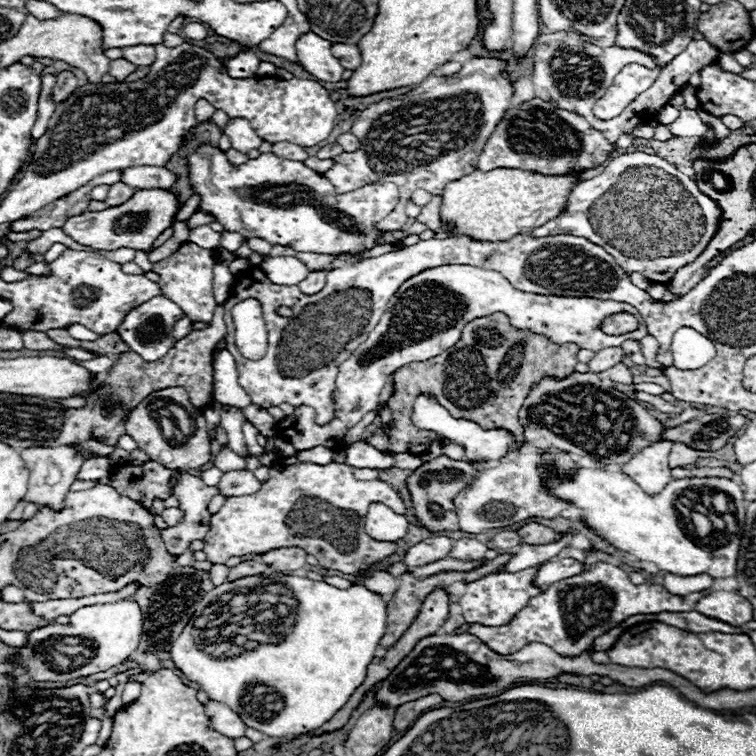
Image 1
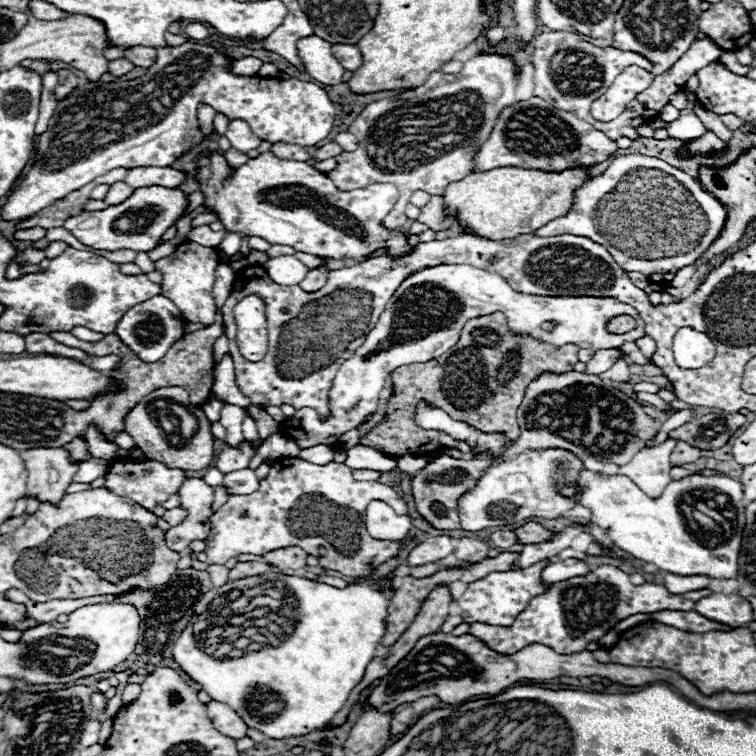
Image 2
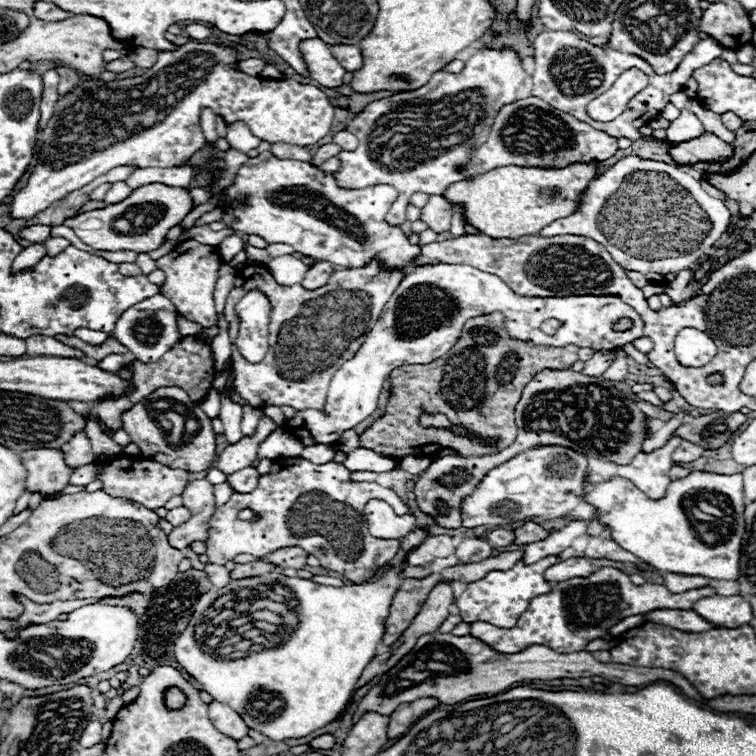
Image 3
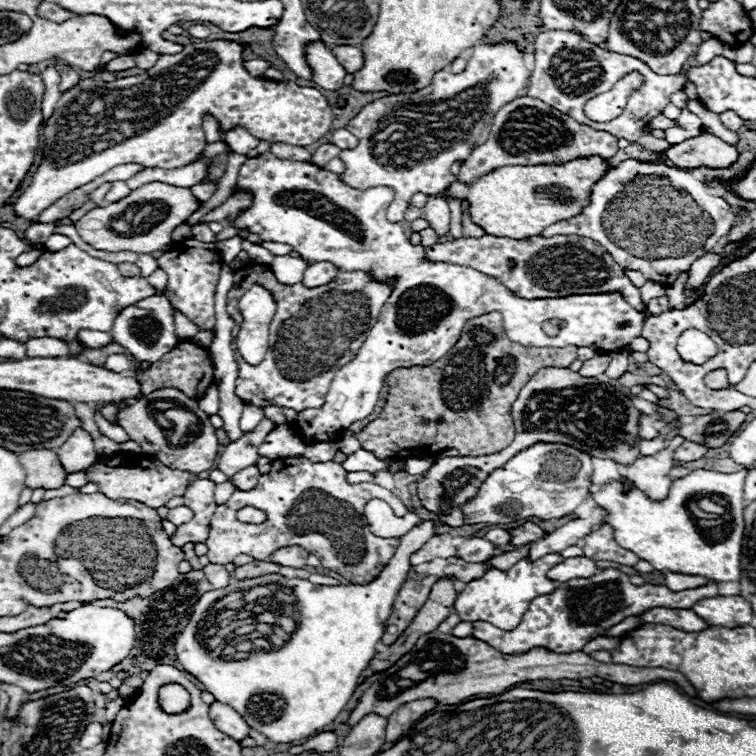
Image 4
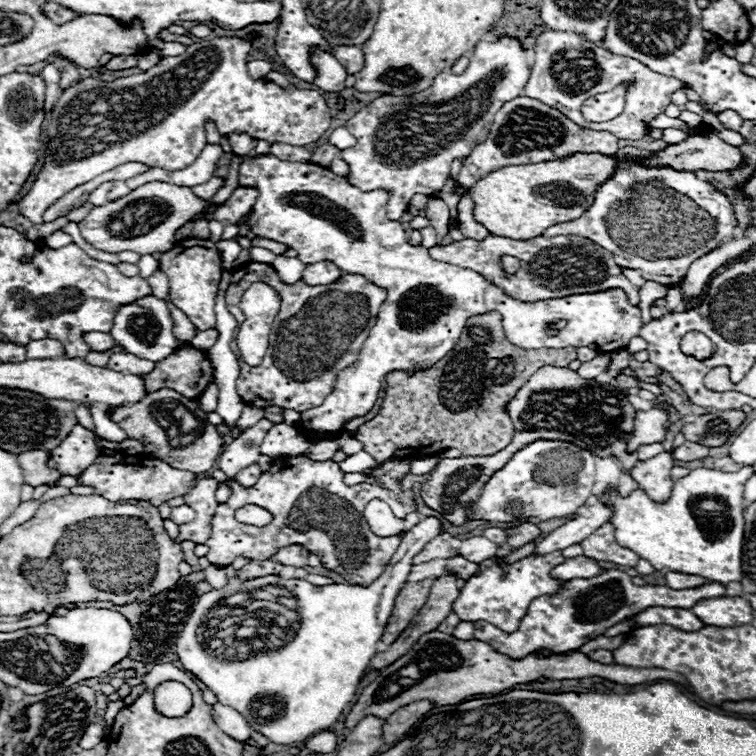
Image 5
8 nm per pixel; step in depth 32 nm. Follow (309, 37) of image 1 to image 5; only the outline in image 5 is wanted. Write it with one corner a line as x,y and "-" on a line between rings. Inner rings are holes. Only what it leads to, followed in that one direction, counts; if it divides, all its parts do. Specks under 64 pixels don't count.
312,48
310,58
312,58
312,66
316,68
314,84
326,92
340,92
348,76
344,66
332,54
324,52
322,48

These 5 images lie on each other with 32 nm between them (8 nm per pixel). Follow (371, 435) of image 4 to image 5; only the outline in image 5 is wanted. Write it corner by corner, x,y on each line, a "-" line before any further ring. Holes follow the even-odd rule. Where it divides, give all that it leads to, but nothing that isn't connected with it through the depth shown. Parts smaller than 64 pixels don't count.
488,312
468,318
462,338
456,344
456,358
442,358
426,370
414,374
394,370
386,376
386,398
380,414
358,428
356,440
362,442
364,450
370,452
376,462
386,462
394,457
433,456
446,450
458,448
464,456
490,456
506,448
514,438
512,418
508,416
508,402
516,392
528,382
528,378
542,366
564,368
576,360
576,348
538,348
526,350
510,344
504,336
502,316
498,312

